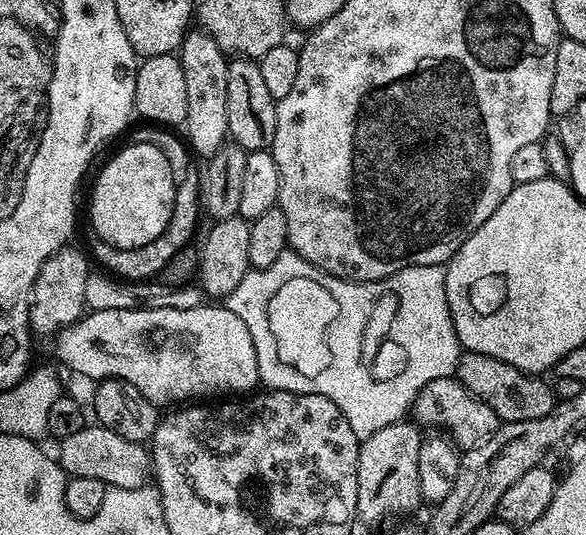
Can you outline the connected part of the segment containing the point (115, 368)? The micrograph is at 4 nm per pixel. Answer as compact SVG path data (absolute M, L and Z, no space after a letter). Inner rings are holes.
M210 302L203 303L201 306L192 309L154 309L149 308L147 306L135 307L130 309L118 309L113 308L111 310L100 310L100 311L89 311L86 315L83 315L81 319L79 319L76 323L70 324L68 327L62 329L61 332L57 333L56 339L53 341L54 344L54 352L59 356L60 359L63 360L64 363L67 364L68 367L71 368L74 372L79 372L82 376L87 376L88 379L94 380L93 382L101 382L104 380L127 380L129 384L132 386L136 386L136 390L140 390L140 394L144 394L144 398L148 398L153 402L156 406L163 406L162 404L170 404L166 406L178 406L183 402L194 402L199 398L206 398L202 396L218 396L214 398L226 398L229 392L238 392L234 394L250 394L255 391L259 387L260 381L258 379L258 359L256 358L256 346L252 346L252 334L248 334L248 326L244 326L244 322L241 318L236 318L236 314L232 314L232 310L225 306L219 306L219 308L213 308Z

